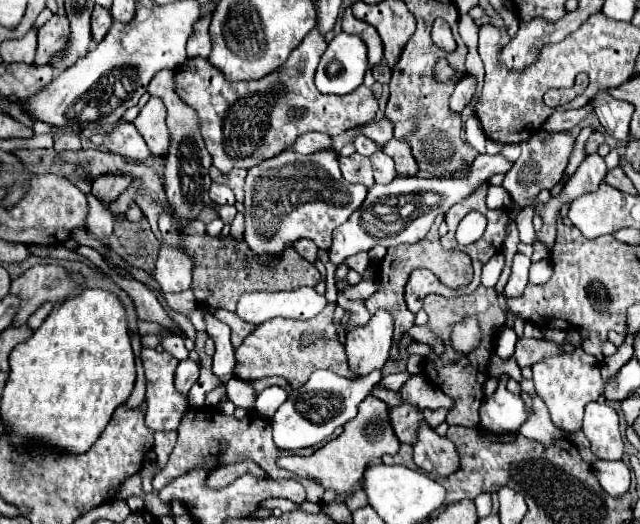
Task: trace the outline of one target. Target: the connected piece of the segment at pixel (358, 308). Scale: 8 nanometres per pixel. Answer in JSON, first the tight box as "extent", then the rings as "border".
{"extent":[338,297,370,329],"border":[[[338,297],[338,305],[350,313],[348,317],[348,329],[356,329],[360,325],[366,325],[370,321],[370,313],[364,307],[364,301],[348,301],[346,297]]]}

